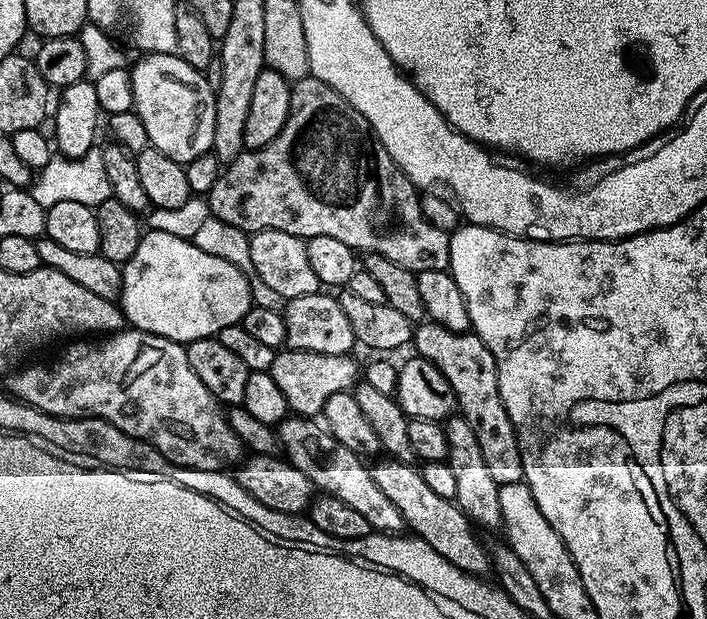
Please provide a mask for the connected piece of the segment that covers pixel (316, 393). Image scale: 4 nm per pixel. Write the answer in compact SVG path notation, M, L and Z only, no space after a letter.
M306 350L277 351L272 363L272 377L282 390L282 398L286 398L289 409L295 415L316 418L326 406L326 398L339 392L347 392L357 383L358 364L352 361L351 355L314 354Z

